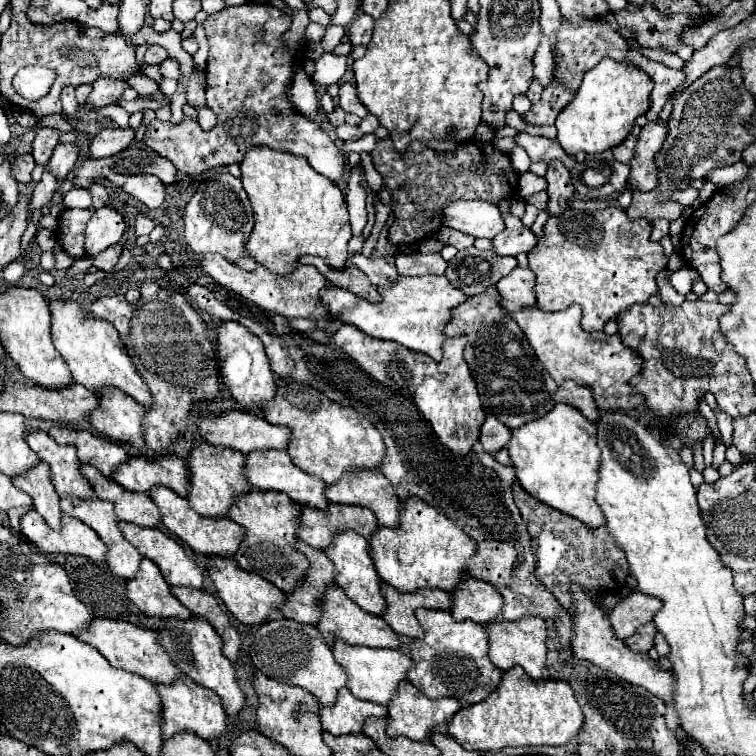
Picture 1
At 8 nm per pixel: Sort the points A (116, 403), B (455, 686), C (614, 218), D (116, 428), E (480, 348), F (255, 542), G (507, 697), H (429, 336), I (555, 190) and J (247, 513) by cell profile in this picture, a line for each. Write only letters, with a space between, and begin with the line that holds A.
A D
B
C
E
F J
G
H
I

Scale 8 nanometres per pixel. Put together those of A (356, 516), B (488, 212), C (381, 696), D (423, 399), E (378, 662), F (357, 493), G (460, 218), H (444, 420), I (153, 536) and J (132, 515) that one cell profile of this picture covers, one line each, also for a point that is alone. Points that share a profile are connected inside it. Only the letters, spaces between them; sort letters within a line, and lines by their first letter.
A
B G
C E
D H
F
I
J

